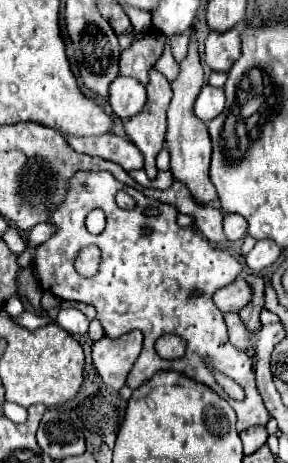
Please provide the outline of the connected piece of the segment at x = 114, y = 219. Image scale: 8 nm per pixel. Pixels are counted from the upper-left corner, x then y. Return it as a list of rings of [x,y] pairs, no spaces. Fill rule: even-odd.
[[[78,172],[76,178],[72,178],[66,200],[50,216],[50,222],[58,228],[58,232],[36,250],[34,270],[40,286],[62,300],[92,304],[108,338],[122,336],[130,330],[142,330],[144,348],[126,382],[132,390],[150,380],[158,370],[176,370],[210,386],[218,396],[222,396],[234,408],[240,432],[250,426],[264,426],[270,414],[256,390],[252,358],[228,342],[222,312],[212,302],[212,294],[230,284],[244,266],[228,250],[216,250],[194,228],[180,228],[176,224],[176,216],[178,212],[174,206],[146,198],[142,192],[117,181],[110,172]],[[120,190],[128,192],[136,200],[134,210],[118,208],[114,198]],[[94,208],[100,208],[106,214],[106,228],[98,236],[91,235],[85,226],[85,218]],[[146,208],[156,208],[158,214],[146,216]],[[142,226],[150,228],[152,234],[142,236]],[[88,245],[97,246],[102,252],[98,270],[104,272],[98,272],[92,278],[80,276],[74,268],[79,251]],[[168,332],[186,340],[186,354],[178,360],[162,360],[154,350],[156,338]],[[204,356],[210,356],[212,366],[218,372],[230,376],[244,388],[246,398],[242,402],[232,400],[214,380],[210,368],[202,362]]]

